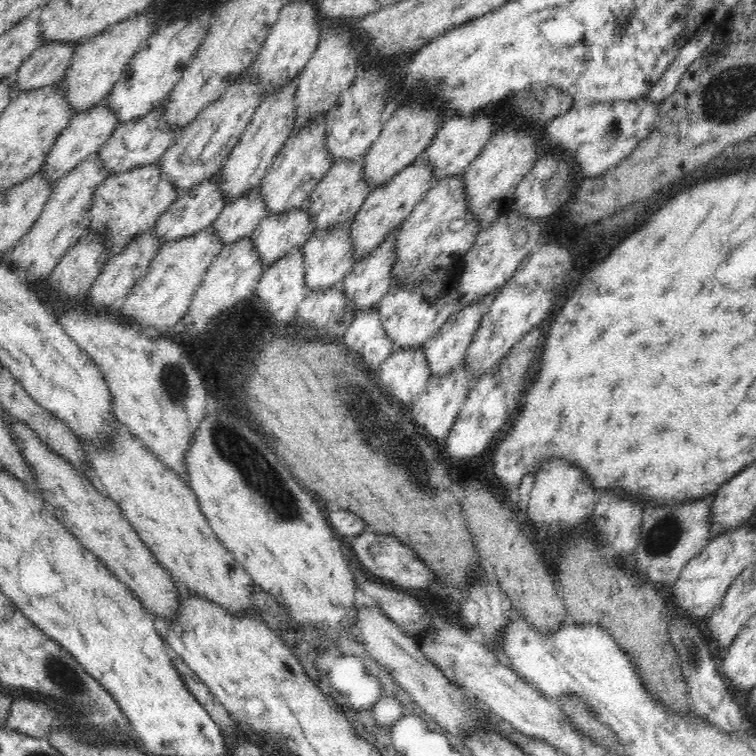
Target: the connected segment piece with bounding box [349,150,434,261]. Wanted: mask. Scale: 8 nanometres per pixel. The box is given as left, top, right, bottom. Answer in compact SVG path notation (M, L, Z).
M424 150L410 166L406 166L404 170L398 172L392 180L371 190L350 225L349 235L351 236L354 260L358 261L360 258L364 258L368 252L376 250L392 230L401 226L416 204L433 187L433 166L429 165L428 157L427 150Z

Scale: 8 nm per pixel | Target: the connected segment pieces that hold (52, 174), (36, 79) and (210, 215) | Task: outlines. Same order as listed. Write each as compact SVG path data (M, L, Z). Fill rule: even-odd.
M100 100L98 104L88 108L86 111L76 113L76 116L68 123L68 126L60 133L56 139L52 150L48 153L41 170L45 174L45 179L49 182L60 180L66 172L70 172L88 156L97 153L118 126L117 116L109 109L106 100Z
M43 40L41 45L21 64L17 72L17 81L14 83L13 96L26 90L35 90L50 86L65 76L65 72L71 63L75 53L74 42L51 42Z
M217 175L208 178L208 180L202 180L200 184L192 186L190 190L178 192L176 200L156 220L156 224L152 228L153 234L156 238L160 238L162 244L170 242L170 240L180 240L180 238L192 236L192 234L212 225L222 212L225 204L226 200L221 194Z

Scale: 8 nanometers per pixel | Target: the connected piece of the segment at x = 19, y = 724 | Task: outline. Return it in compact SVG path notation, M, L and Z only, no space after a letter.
M22 698L11 702L6 725L31 737L46 737L56 718L44 702Z

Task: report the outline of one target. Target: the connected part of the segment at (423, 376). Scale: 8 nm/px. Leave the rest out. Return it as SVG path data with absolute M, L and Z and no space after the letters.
M424 346L394 348L374 377L383 392L408 409L412 400L426 388L431 377Z

